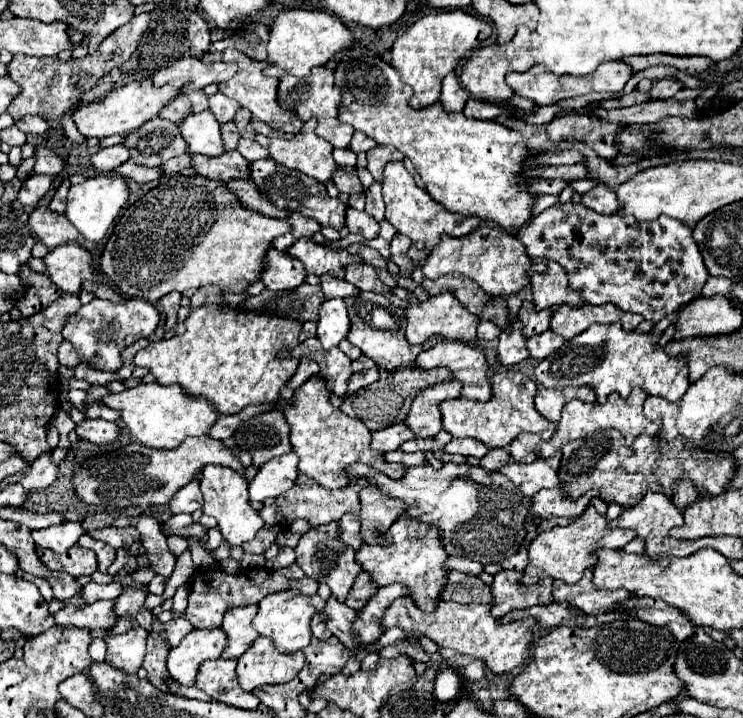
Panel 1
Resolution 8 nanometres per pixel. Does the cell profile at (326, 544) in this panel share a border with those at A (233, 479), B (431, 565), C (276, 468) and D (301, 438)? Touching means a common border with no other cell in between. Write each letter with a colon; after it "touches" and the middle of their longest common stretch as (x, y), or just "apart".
A: apart
B: touches (358, 563)
C: apart
D: apart

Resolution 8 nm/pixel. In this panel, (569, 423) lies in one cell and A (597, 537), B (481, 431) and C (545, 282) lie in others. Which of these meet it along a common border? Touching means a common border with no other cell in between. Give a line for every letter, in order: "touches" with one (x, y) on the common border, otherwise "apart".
A: apart
B: touches (555, 431)
C: apart

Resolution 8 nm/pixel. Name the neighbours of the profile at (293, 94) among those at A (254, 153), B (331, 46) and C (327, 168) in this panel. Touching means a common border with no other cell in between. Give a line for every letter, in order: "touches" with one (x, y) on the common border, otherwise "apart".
A: apart
B: touches (304, 76)
C: touches (317, 133)

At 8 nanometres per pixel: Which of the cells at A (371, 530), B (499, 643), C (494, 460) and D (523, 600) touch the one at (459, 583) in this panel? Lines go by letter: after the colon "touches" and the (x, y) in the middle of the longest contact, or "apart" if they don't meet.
A: apart
B: touches (466, 603)
C: apart
D: touches (491, 594)

